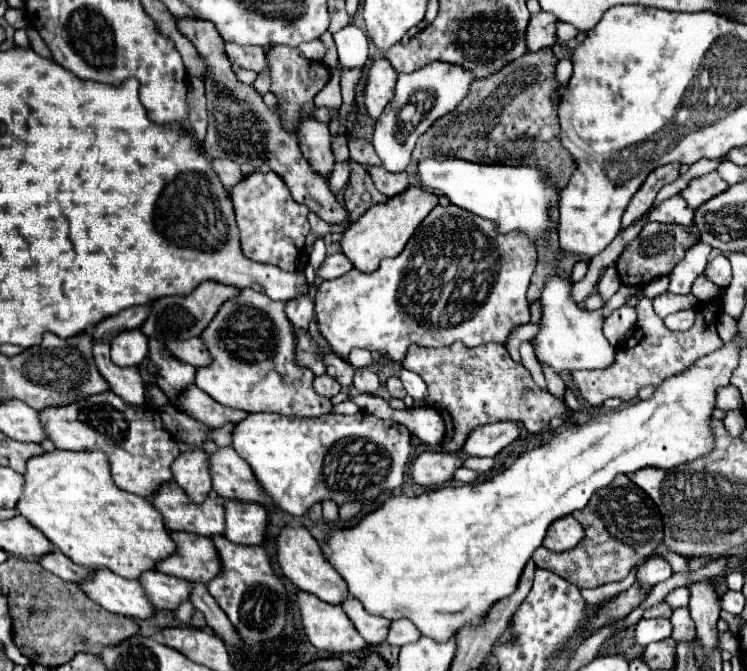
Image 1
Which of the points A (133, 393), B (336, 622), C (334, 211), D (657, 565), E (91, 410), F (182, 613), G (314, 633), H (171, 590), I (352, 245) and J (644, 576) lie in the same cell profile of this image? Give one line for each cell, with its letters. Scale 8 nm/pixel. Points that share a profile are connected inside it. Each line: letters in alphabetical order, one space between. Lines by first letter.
A
B G
C
D J
E
F
H
I

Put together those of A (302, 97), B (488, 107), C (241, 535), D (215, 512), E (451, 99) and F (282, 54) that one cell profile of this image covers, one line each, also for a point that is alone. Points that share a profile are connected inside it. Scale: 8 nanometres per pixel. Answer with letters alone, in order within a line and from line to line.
A F
B
C
D
E

